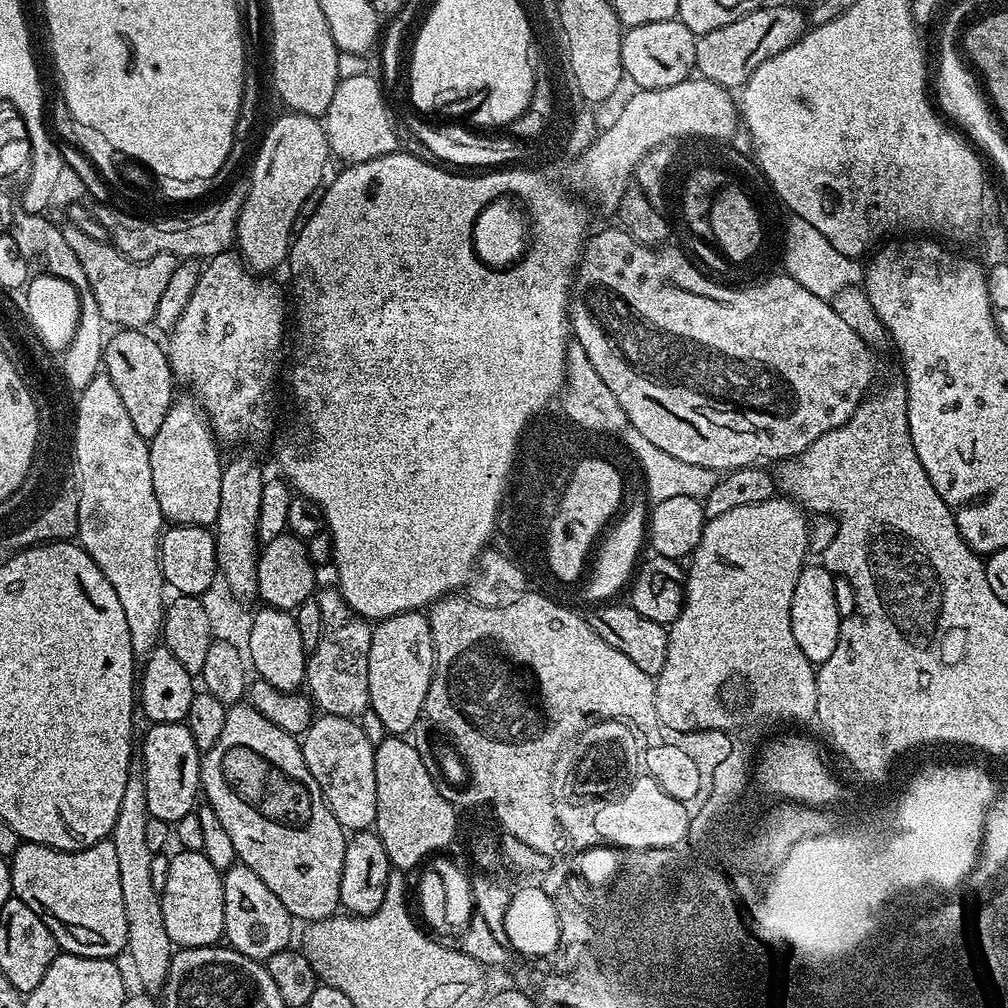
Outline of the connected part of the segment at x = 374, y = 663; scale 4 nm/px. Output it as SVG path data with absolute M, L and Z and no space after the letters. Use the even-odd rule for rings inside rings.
M417 610L415 612L403 612L397 616L388 616L385 620L379 621L379 623L373 627L372 641L370 642L370 678L368 679L370 698L368 699L368 703L370 705L371 712L378 714L378 718L382 718L382 726L386 726L386 730L389 734L408 734L408 731L410 731L416 723L421 723L424 703L426 702L426 690L430 690L430 682L432 681L432 676L435 672L436 655L434 654L432 631L428 625L428 617L423 611Z

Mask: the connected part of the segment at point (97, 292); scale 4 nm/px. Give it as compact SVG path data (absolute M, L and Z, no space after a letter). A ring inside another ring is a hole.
M71 222L65 223L62 231L70 250L74 250L74 255L86 274L90 290L94 290L94 299L98 302L98 310L102 310L105 325L115 326L117 329L143 329L148 326L144 324L151 325L156 319L158 301L176 269L178 257L174 254L154 254L154 258L149 260L131 260L130 257L123 256L108 240L94 238Z

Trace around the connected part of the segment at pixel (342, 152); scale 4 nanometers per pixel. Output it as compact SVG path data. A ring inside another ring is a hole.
M348 76L341 79L340 84L334 90L334 99L325 110L322 117L324 133L328 139L328 150L333 157L336 156L345 165L358 162L370 162L370 158L380 158L386 154L397 151L397 125L392 125L392 116L388 113L388 104L384 101L385 89L381 81L375 76Z

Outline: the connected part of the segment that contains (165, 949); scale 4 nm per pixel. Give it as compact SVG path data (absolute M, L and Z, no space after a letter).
M129 771L128 781L122 790L122 803L118 805L118 819L114 822L114 830L110 837L114 851L118 857L118 875L122 882L122 906L126 906L126 922L128 923L127 955L132 955L132 964L136 967L136 976L141 980L143 991L156 994L164 987L164 979L170 968L174 945L170 934L166 934L166 922L162 922L162 906L158 883L151 877L150 864L153 852L146 846L146 822L149 820L146 806L146 786L143 775L139 771Z

